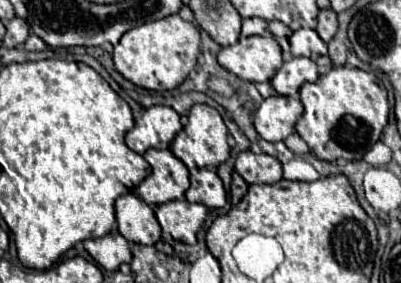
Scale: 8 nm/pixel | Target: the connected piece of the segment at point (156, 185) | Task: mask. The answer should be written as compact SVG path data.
M150 148L144 154L144 160L150 164L152 172L138 184L138 198L142 198L150 206L170 200L182 200L190 184L188 168L184 166L184 162L180 162L168 148Z

